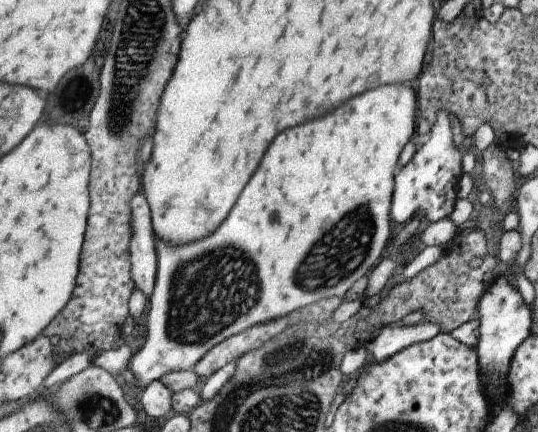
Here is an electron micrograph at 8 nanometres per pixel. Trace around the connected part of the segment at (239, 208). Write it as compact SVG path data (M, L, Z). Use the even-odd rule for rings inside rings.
M408 84L399 85L381 85L373 91L365 91L349 101L345 101L341 107L337 107L335 111L331 111L325 117L319 117L315 121L297 125L293 129L285 129L283 133L279 133L271 147L267 149L261 165L257 167L255 175L251 177L251 181L247 183L247 187L243 189L241 197L237 199L237 203L233 205L233 209L229 215L225 217L225 221L217 227L215 233L211 233L209 237L201 239L201 241L193 241L187 245L169 245L163 239L155 236L157 241L157 277L153 289L153 293L149 299L149 313L147 315L147 336L145 336L144 346L131 356L128 369L135 375L133 385L143 390L152 381L159 380L160 376L165 373L176 372L179 370L193 370L195 363L207 353L212 347L219 345L232 335L237 335L249 327L261 325L267 321L273 321L278 317L285 317L297 309L303 309L307 305L317 303L321 299L331 299L331 297L349 296L349 289L359 281L361 277L367 275L367 271L373 268L375 261L385 254L383 249L387 246L387 241L391 237L391 228L393 226L391 220L391 202L393 197L393 184L395 174L398 171L397 159L399 153L409 140L416 138L415 111L418 111L418 94ZM239 283L243 283L243 287L247 287L245 291L237 289L237 295L231 295L231 291L235 287L239 287Z

